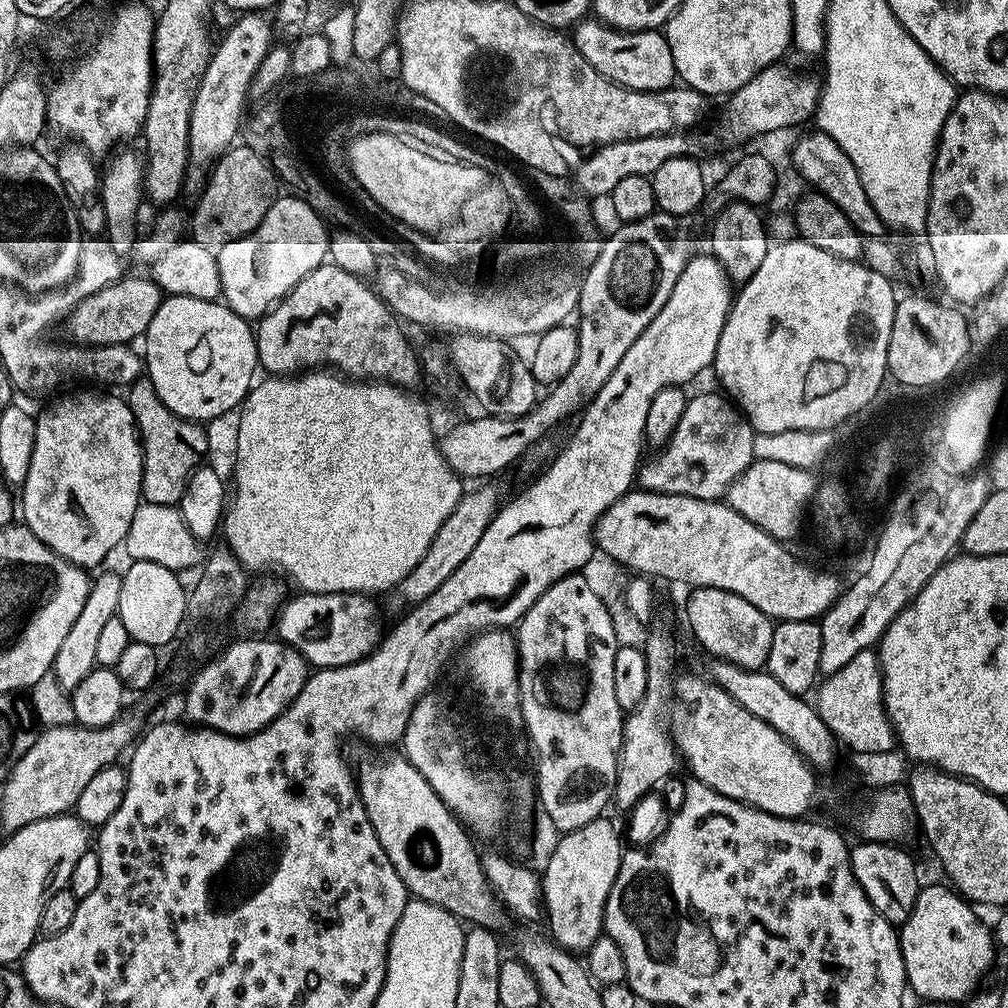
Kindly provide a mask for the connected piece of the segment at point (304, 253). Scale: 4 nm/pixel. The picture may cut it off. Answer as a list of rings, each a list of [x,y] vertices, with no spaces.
[[[287,195],[273,200],[266,218],[250,235],[221,244],[216,252],[223,303],[249,322],[259,321],[306,274],[329,259],[330,228],[324,217],[308,205],[307,199]]]

